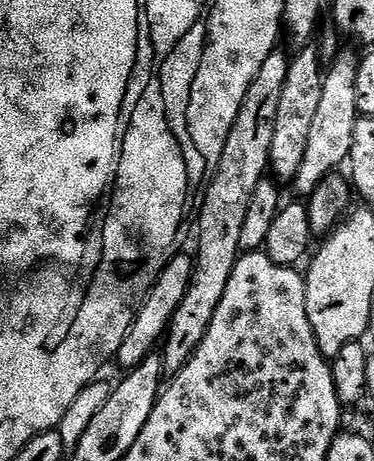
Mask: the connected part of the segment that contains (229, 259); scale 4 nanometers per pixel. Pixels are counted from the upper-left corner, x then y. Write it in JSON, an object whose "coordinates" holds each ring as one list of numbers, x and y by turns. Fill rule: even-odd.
{"coordinates":[[277,48,269,56,265,56,261,72,253,76,253,84,249,84,249,92,245,92,241,112,237,112,237,120,229,132,229,140,225,140,225,148,221,152,215,175,201,195,197,206,199,251,194,251,193,254,195,271,191,277,189,292,185,292,185,300,181,300,181,308,177,308,171,327,167,329,161,343,164,375,180,374,185,364,189,364,189,360,197,352,201,340,205,340,209,324,213,324,213,312,217,312,221,296,225,296,229,276,233,276,233,268,241,257,241,232,249,203,257,184,261,184,271,165,273,131,277,125,281,91,285,89,285,76,289,73,290,63,291,58,283,48]]}

